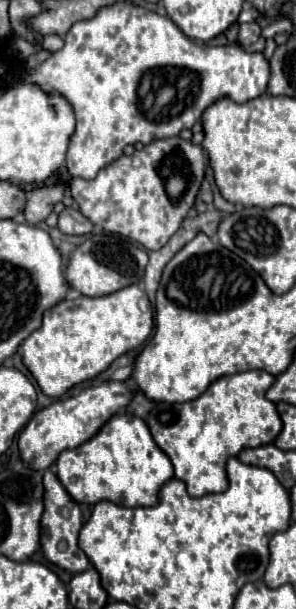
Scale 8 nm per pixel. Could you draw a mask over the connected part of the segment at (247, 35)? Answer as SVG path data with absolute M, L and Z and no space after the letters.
M252 21L252 23L242 23L242 25L240 25L238 43L240 43L244 49L248 49L258 37L260 37L260 27L258 27L256 21Z

